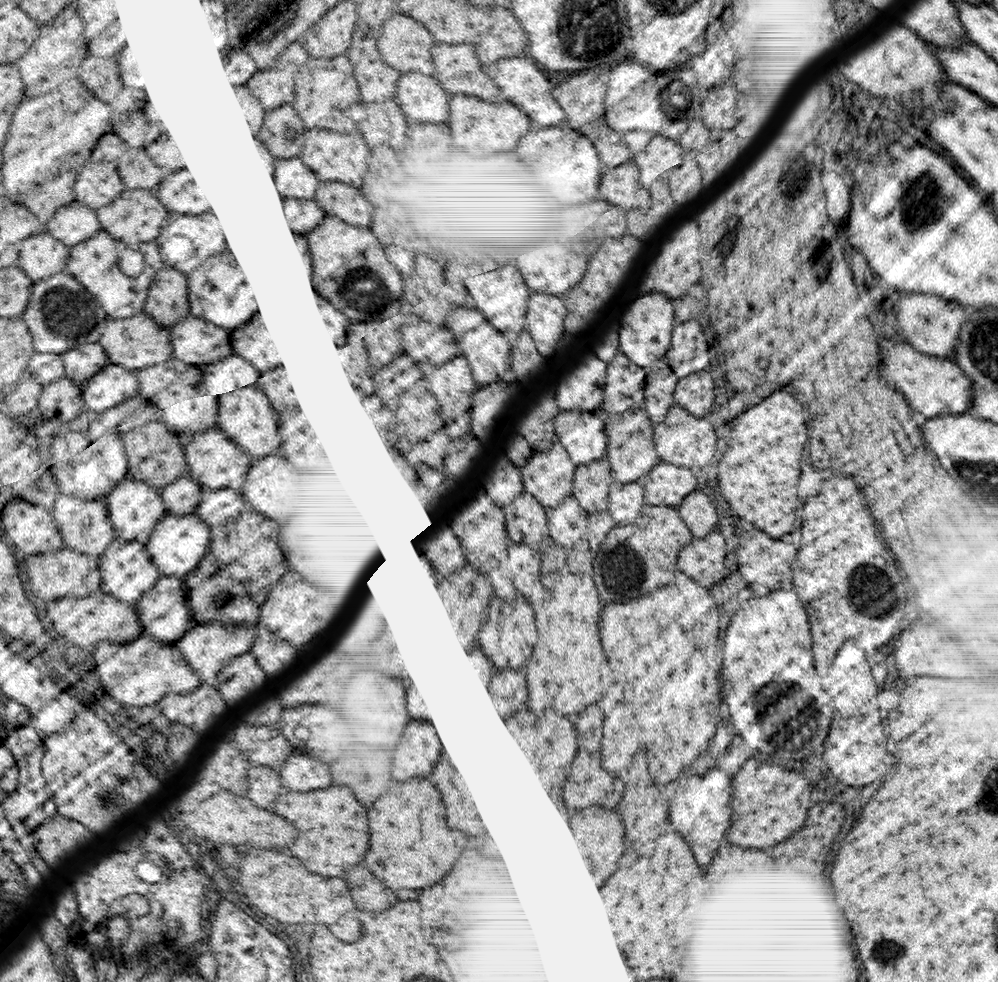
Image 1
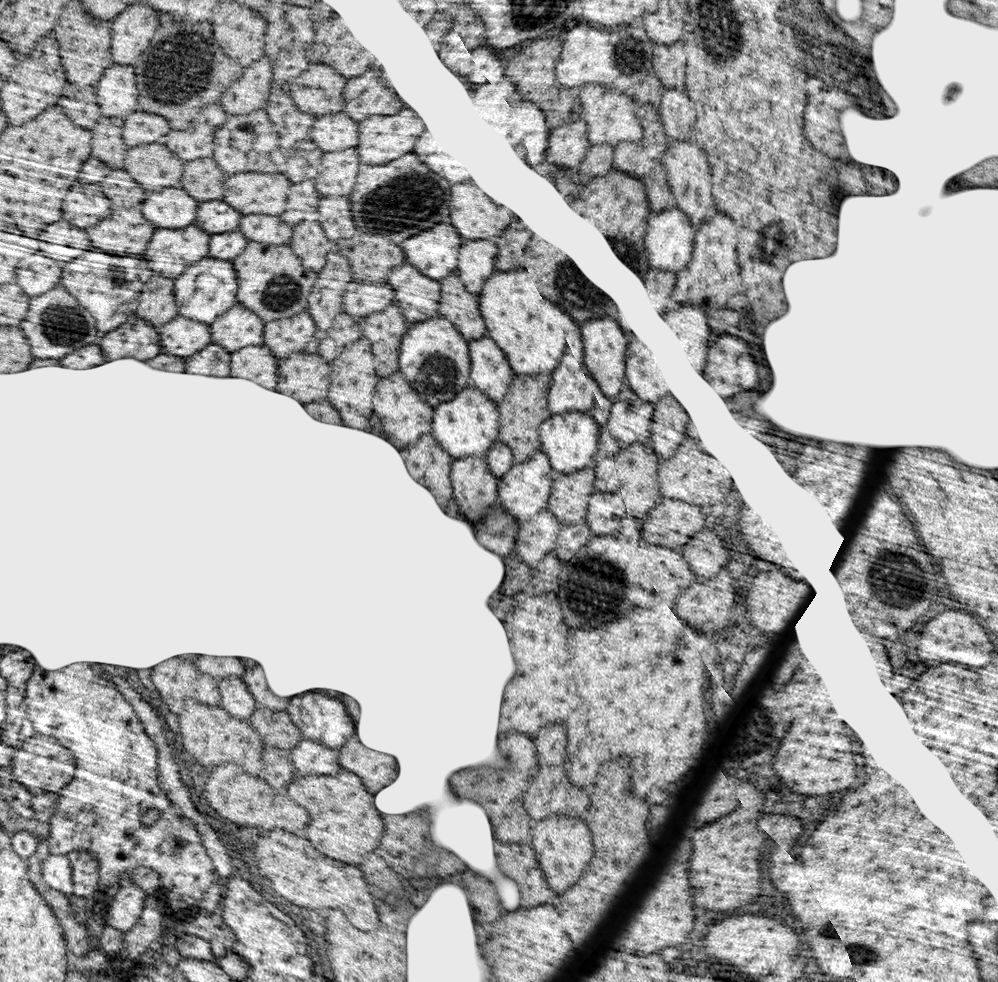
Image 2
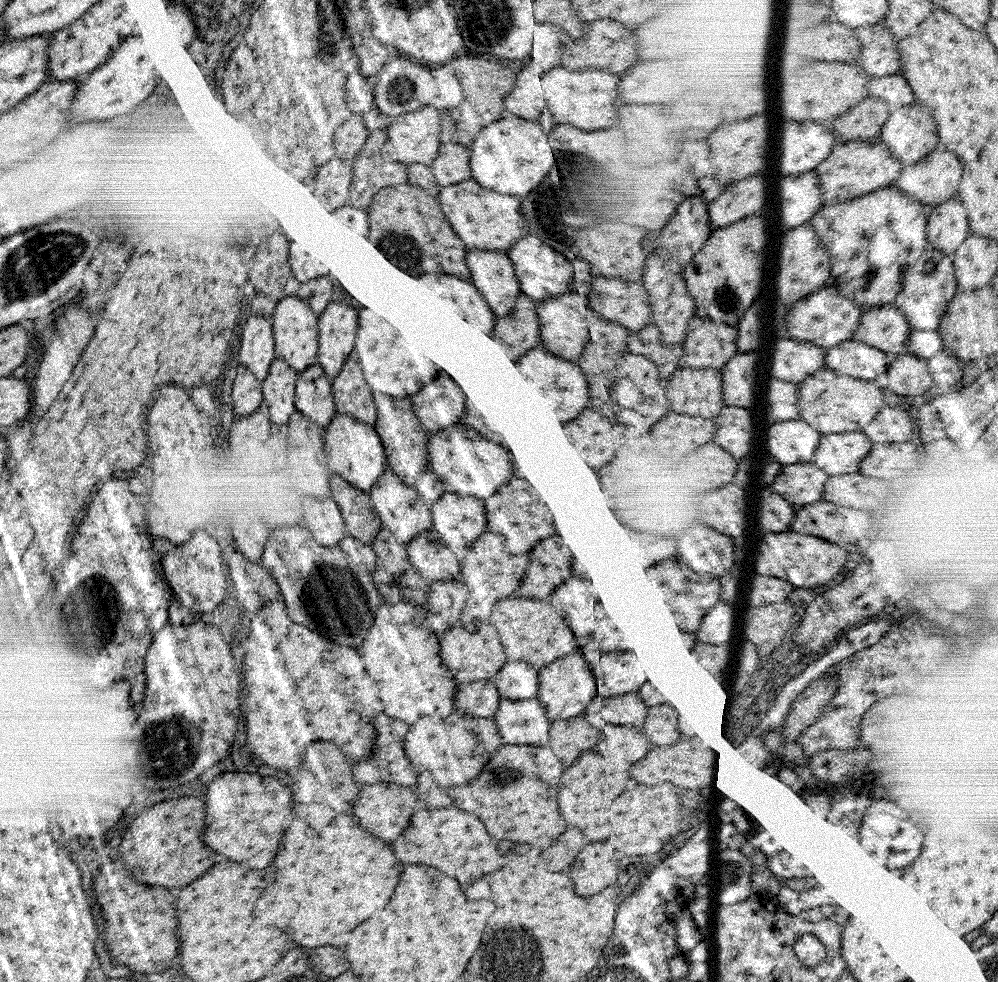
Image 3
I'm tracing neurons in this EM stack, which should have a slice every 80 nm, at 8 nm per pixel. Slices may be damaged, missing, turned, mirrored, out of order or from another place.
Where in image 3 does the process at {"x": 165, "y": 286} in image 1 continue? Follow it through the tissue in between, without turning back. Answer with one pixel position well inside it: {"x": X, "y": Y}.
{"x": 800, "y": 273}

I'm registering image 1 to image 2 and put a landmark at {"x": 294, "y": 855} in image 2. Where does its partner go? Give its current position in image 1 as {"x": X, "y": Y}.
{"x": 286, "y": 870}

